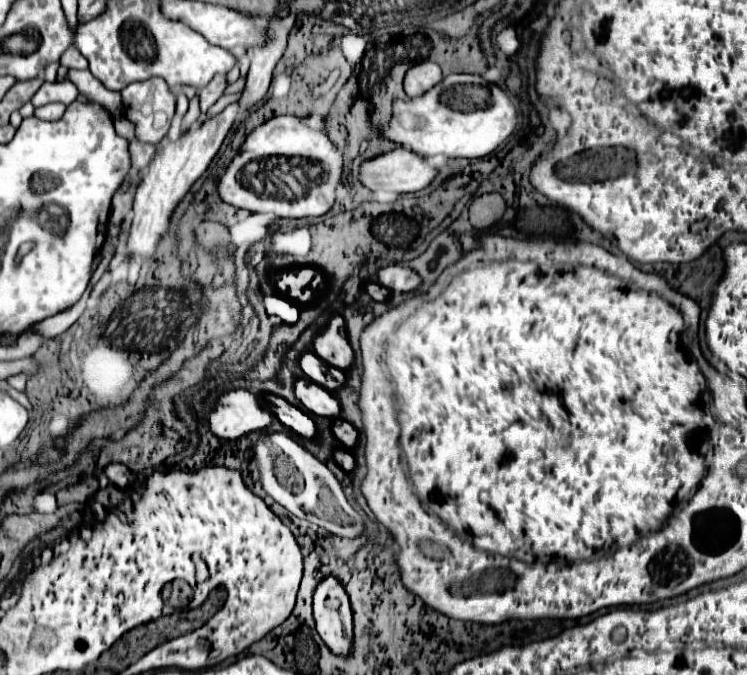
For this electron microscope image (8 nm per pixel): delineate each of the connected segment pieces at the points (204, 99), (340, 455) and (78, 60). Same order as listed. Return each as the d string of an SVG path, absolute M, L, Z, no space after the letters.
M219 75L219 77L213 77L209 81L207 87L201 89L201 113L207 113L207 109L223 95L223 91L229 87L227 83L227 77L225 75Z
M333 449L333 459L335 459L335 463L341 465L345 471L353 471L353 467L355 467L355 461L353 461L351 453L345 451L345 449Z
M71 45L71 49L67 49L61 57L61 65L69 69L87 69L87 59L75 49L75 45Z

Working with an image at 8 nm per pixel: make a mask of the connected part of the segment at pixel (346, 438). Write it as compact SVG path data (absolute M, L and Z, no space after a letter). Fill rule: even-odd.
M341 417L333 419L333 433L335 433L335 437L337 437L345 447L355 447L355 443L357 443L357 431L355 431L355 427L353 427L351 423L347 423L345 419L341 419Z

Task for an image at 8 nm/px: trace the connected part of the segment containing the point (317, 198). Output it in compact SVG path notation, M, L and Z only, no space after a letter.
M273 117L247 133L239 153L219 179L217 193L221 201L255 213L273 213L277 217L319 217L333 207L335 187L339 183L341 151L327 139L327 135L323 131L309 129L299 117Z

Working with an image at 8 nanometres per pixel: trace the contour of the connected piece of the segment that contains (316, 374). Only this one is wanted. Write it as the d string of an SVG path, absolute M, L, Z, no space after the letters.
M305 351L299 357L301 371L317 385L321 385L327 391L337 391L345 383L345 373L339 371L333 365L327 365L321 357L317 357L313 351Z

